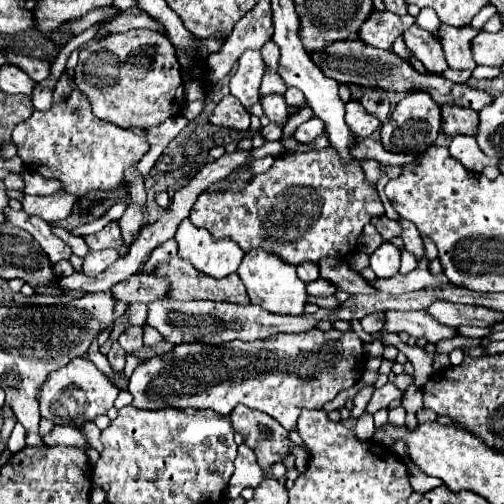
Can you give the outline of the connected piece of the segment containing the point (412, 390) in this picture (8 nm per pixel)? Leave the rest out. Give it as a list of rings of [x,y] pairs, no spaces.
[[[415,384],[410,385],[404,392],[402,407],[406,410],[406,425],[409,429],[415,429],[418,425],[416,413],[423,407],[422,389]]]

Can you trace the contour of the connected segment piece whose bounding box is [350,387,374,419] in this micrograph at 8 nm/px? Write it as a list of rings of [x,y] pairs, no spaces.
[[[364,387],[364,389],[360,389],[360,393],[354,397],[354,407],[352,407],[352,411],[350,411],[350,417],[358,419],[358,417],[364,413],[364,409],[366,409],[372,393],[374,393],[374,387]]]

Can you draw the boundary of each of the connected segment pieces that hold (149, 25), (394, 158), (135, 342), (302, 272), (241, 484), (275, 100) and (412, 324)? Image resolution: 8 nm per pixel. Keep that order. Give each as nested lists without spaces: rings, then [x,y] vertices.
[[[140,7],[126,9],[112,23],[104,25],[104,31],[108,33],[118,33],[118,31],[124,33],[130,29],[154,29],[158,33],[164,33],[164,27],[156,19],[152,19],[148,13],[144,13]]]
[[[372,137],[366,139],[356,139],[356,147],[352,149],[352,157],[356,159],[374,159],[380,165],[396,165],[396,167],[404,167],[414,163],[418,157],[414,155],[402,155],[402,153],[390,153],[382,147],[380,141],[374,141]]]
[[[128,327],[118,339],[120,347],[126,353],[138,353],[142,349],[142,327]]]
[[[300,263],[298,265],[298,277],[304,281],[304,283],[312,283],[316,281],[320,275],[318,275],[318,269],[316,269],[316,263]]]
[[[242,443],[238,447],[238,457],[236,457],[236,471],[228,483],[226,497],[234,499],[240,495],[242,489],[246,487],[256,487],[264,479],[260,465],[256,463],[256,455]]]
[[[278,93],[264,95],[264,97],[260,97],[260,103],[264,109],[264,115],[270,121],[276,121],[276,123],[288,121],[288,105],[284,101],[284,95],[278,95]]]
[[[388,311],[386,313],[386,325],[384,331],[400,333],[406,331],[412,337],[424,337],[428,343],[438,343],[444,339],[458,337],[456,327],[448,327],[434,317],[430,317],[426,311]]]

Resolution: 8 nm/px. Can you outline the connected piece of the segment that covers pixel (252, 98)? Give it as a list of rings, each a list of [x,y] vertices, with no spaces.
[[[244,51],[238,59],[238,71],[230,79],[230,93],[248,109],[258,103],[258,89],[264,73],[260,51]]]

